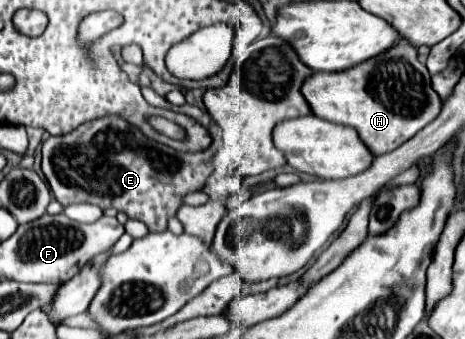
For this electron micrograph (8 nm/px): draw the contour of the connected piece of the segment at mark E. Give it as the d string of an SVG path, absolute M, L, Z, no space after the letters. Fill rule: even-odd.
M105 115L101 119L79 125L79 129L67 135L51 135L43 141L43 173L49 181L49 187L55 199L67 207L71 203L93 203L101 209L115 207L117 211L125 211L131 219L143 221L151 231L163 231L167 227L167 219L177 213L183 205L183 197L203 189L205 179L211 169L207 165L211 157L211 149L197 153L183 153L153 139L147 139L137 127L131 127L119 115Z

